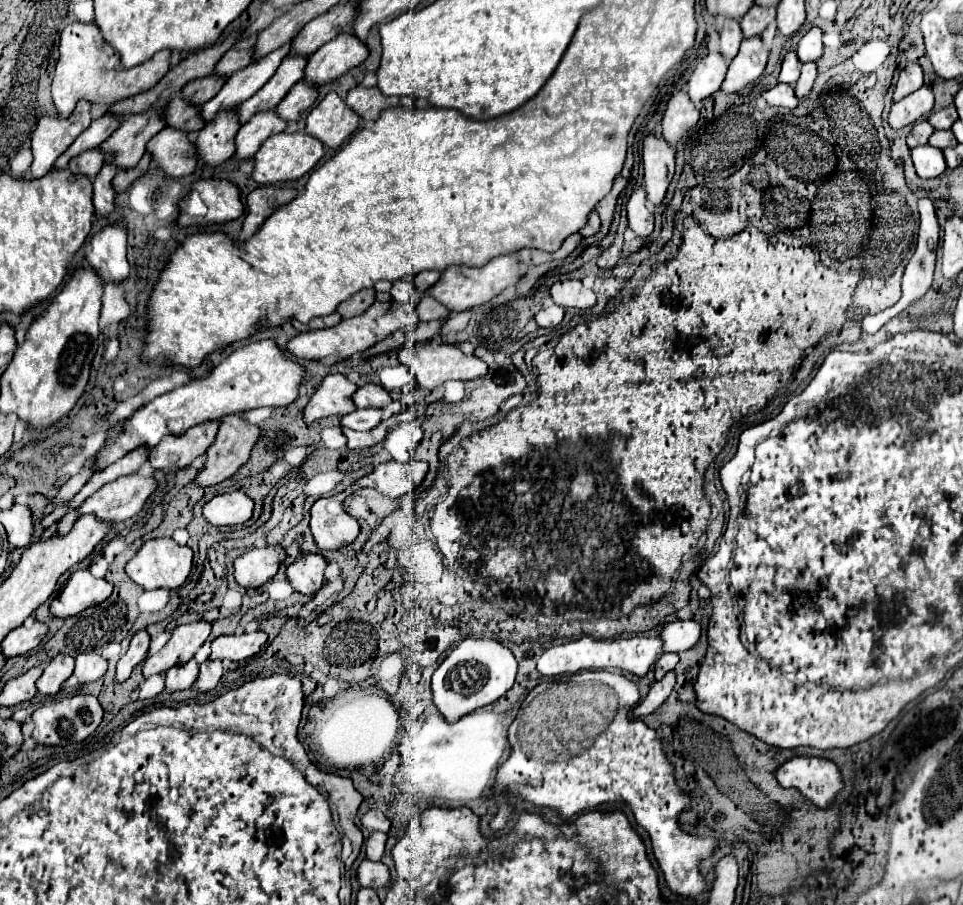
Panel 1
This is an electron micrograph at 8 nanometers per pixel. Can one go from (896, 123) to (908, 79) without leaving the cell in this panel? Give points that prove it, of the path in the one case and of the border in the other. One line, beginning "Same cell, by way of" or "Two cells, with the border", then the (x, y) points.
Two cells, with the border (894, 102), (901, 101), (901, 99), (918, 91), (926, 84)

